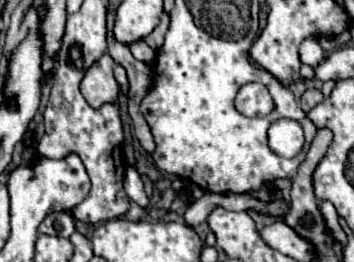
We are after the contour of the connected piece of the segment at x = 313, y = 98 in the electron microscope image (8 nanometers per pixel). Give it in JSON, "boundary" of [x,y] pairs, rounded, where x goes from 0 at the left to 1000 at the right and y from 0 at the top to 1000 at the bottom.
{"boundary":[[[879,336],[879,344],[867,344],[867,351],[856,359],[856,374],[850,374],[850,412],[856,412],[856,427],[873,427],[890,397],[901,397],[901,389],[912,389],[912,382],[918,382],[918,366],[907,359],[907,344]]]}

